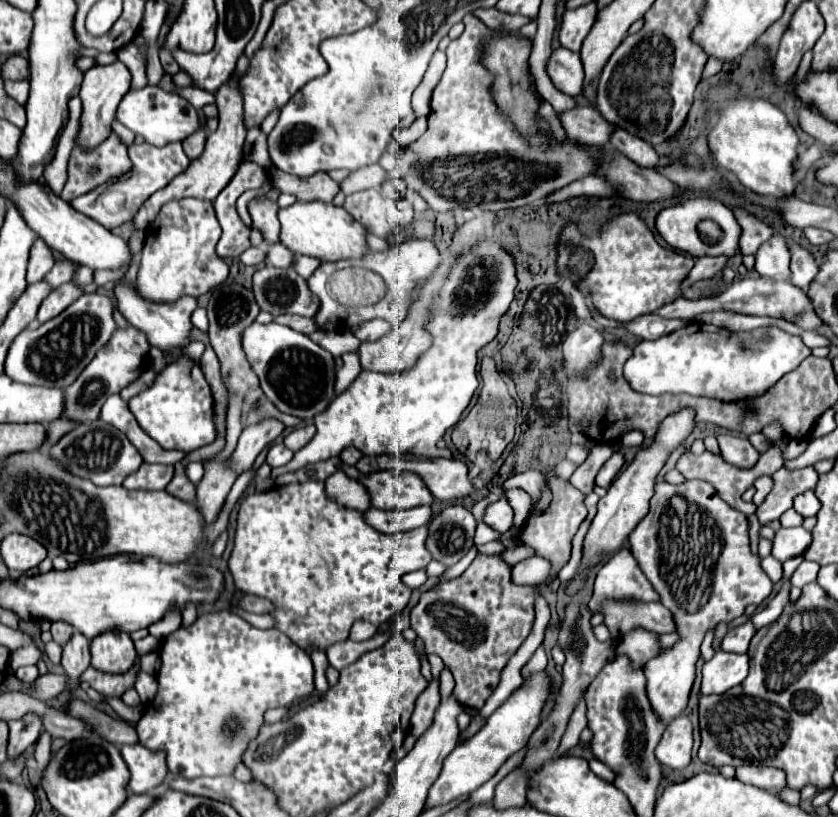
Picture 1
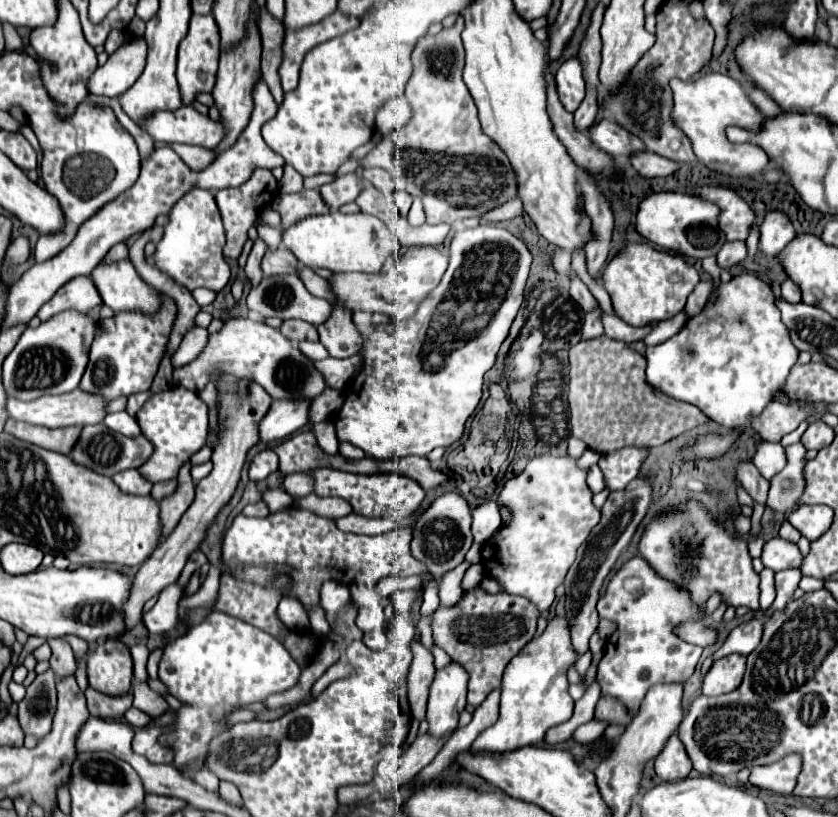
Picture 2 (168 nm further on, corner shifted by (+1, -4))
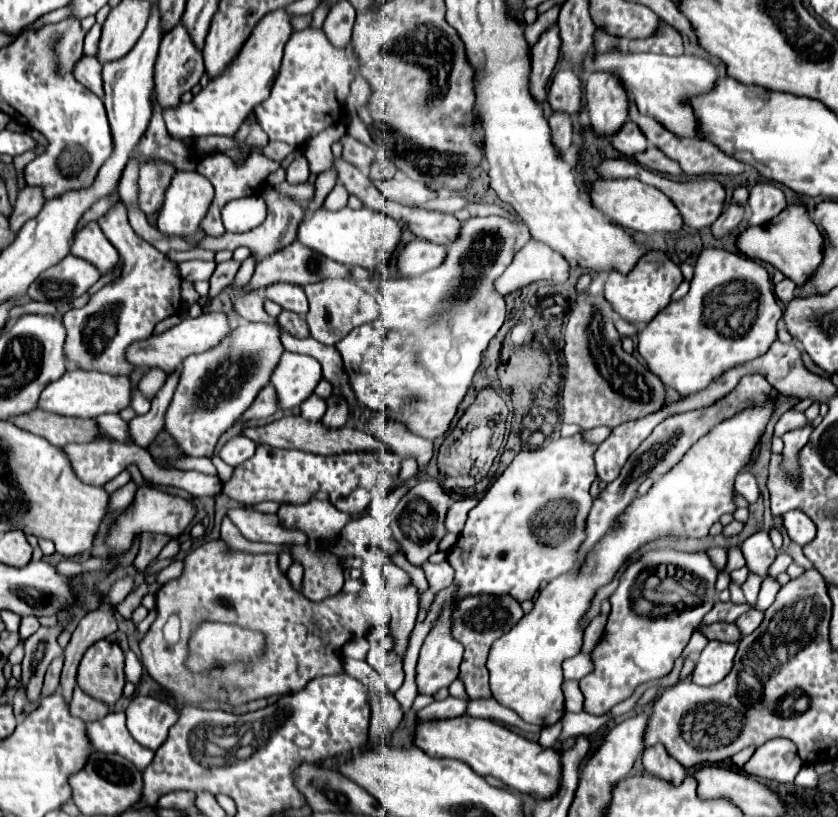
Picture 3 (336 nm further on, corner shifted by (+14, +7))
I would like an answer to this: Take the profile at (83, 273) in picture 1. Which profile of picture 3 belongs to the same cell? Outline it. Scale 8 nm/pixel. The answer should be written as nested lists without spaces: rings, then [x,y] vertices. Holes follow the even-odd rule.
[[[124,208],[108,212],[104,220],[98,220],[106,238],[116,246],[124,258],[122,276],[106,284],[96,292],[84,308],[72,308],[64,314],[64,326],[68,328],[68,340],[64,344],[66,358],[80,370],[100,370],[112,376],[130,376],[136,366],[128,362],[126,350],[130,344],[152,336],[154,326],[180,310],[180,274],[174,262],[170,262],[152,244],[136,236],[128,224]]]

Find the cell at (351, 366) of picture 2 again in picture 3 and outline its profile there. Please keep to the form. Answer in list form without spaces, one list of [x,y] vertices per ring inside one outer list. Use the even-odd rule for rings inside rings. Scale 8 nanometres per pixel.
[[[284,352],[276,370],[270,376],[270,384],[276,388],[278,410],[298,408],[322,380],[322,366],[318,360],[306,354]]]

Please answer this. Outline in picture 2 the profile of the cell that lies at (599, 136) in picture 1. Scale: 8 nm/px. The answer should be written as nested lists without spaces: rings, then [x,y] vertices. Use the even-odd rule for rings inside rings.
[[[603,119],[599,125],[593,125],[589,129],[589,137],[599,149],[603,149],[615,159],[631,157],[637,151],[645,151],[645,145],[641,143],[641,139],[631,135],[631,141],[629,141],[629,131],[625,131],[619,123],[613,123],[611,119]]]

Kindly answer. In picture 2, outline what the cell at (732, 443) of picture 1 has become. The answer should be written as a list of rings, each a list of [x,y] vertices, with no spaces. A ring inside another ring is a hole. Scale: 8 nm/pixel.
[[[747,461],[747,463],[739,463],[737,477],[739,477],[743,489],[753,497],[753,501],[765,505],[767,491],[769,491],[769,481],[763,479],[763,477],[759,475],[757,467],[755,467],[751,461]]]

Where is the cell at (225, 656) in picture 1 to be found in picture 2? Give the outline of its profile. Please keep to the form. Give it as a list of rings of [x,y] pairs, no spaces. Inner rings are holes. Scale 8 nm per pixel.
[[[213,611],[199,625],[173,639],[165,645],[165,653],[159,663],[159,679],[169,687],[173,697],[187,703],[177,711],[175,729],[161,739],[175,751],[173,765],[179,771],[189,769],[195,783],[209,791],[217,791],[219,779],[201,767],[199,761],[205,755],[209,741],[225,729],[219,725],[219,719],[225,713],[235,711],[237,705],[263,701],[271,693],[293,687],[299,673],[301,667],[275,637],[219,611]]]

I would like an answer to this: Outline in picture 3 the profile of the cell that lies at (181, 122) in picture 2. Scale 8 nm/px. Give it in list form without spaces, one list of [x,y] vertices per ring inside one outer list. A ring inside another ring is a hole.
[[[286,8],[268,12],[260,20],[260,24],[256,24],[252,36],[248,38],[248,44],[244,44],[240,56],[236,58],[236,62],[232,62],[232,68],[224,76],[208,82],[208,86],[202,88],[200,94],[192,98],[192,102],[180,102],[174,108],[162,108],[162,116],[170,136],[182,142],[210,134],[234,134],[244,118],[270,94],[270,88],[280,72],[284,44],[288,42],[292,32],[292,14]]]

